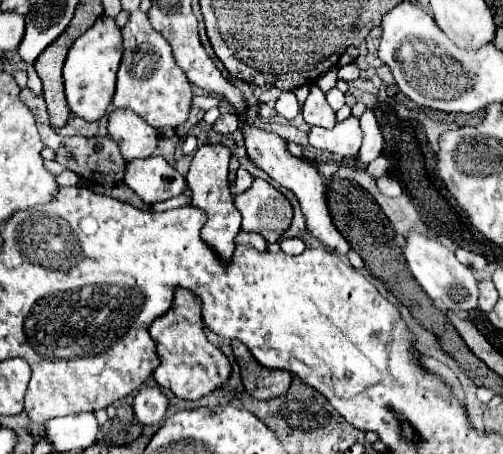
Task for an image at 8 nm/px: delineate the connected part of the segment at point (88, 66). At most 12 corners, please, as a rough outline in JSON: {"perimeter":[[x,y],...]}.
{"perimeter":[[99,17],[69,49],[69,109],[99,121],[113,99],[121,27]]}

